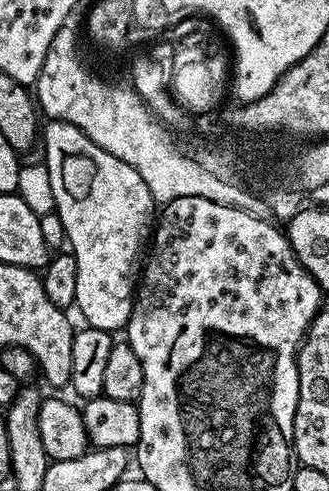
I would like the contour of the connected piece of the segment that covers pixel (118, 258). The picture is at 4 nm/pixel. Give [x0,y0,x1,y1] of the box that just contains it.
[43,122,155,333]

